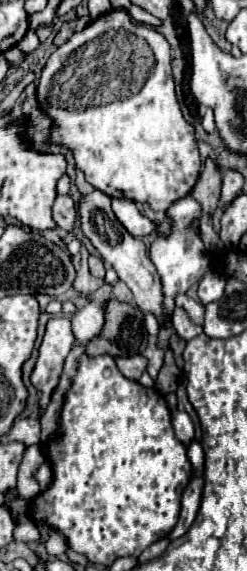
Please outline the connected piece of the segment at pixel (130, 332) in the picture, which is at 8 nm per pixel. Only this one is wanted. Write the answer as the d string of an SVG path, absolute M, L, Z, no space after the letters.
M109 298L105 304L105 326L87 344L87 356L95 358L101 354L135 356L147 346L147 332L143 324L143 312L137 306Z

